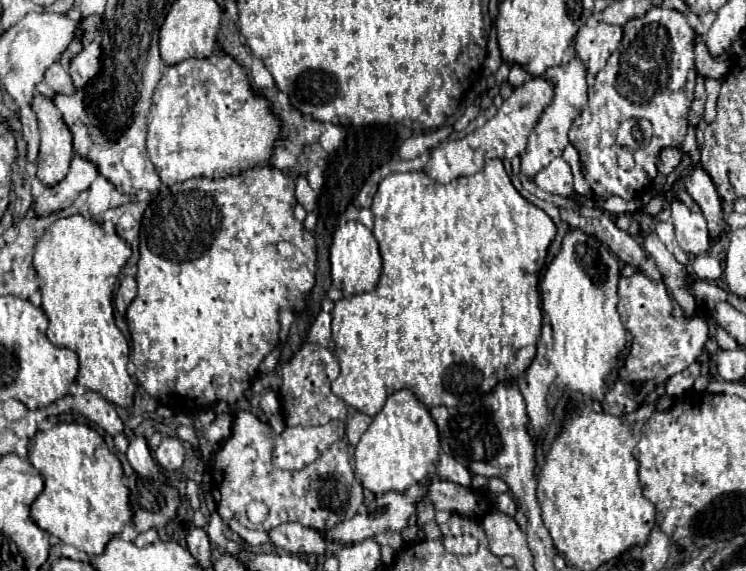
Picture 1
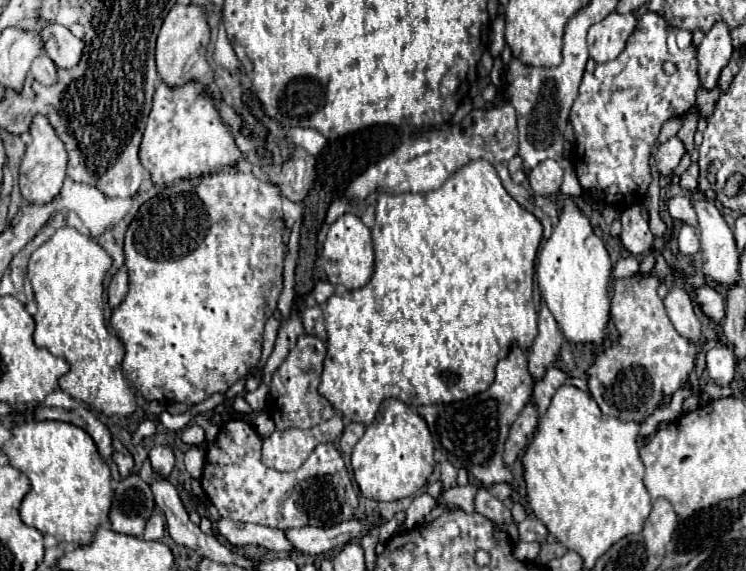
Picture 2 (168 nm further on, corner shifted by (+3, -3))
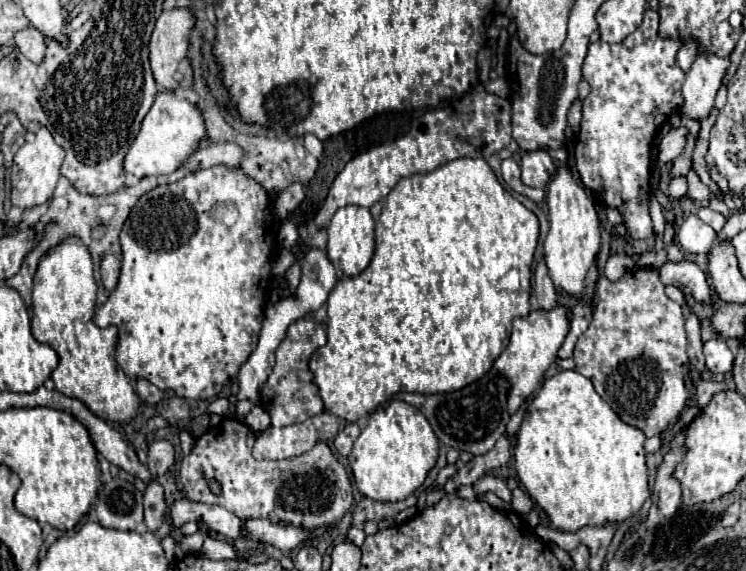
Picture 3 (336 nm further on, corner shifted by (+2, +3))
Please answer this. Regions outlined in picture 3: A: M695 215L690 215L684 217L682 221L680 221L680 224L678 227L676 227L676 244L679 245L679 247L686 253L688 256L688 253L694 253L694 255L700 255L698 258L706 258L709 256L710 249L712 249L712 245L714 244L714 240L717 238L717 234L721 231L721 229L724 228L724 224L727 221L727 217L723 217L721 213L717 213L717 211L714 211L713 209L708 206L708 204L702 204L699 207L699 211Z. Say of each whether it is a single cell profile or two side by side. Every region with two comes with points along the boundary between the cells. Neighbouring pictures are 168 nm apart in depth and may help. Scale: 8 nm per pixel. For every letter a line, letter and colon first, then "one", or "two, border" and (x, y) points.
A: two, border (697, 214), (707, 223), (716, 234)

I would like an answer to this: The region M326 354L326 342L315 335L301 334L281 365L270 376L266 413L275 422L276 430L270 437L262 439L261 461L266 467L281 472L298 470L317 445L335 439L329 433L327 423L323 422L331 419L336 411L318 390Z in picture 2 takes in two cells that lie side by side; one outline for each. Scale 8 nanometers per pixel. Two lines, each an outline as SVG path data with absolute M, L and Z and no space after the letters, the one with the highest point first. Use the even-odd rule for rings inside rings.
M301 334L297 337L294 347L290 348L289 354L282 360L281 365L270 376L266 413L275 422L276 430L309 429L328 421L336 414L331 403L321 396L318 390L326 354L326 342L315 335Z
M327 423L309 429L290 428L275 430L270 437L262 439L261 461L281 472L298 470L317 445L333 441Z

